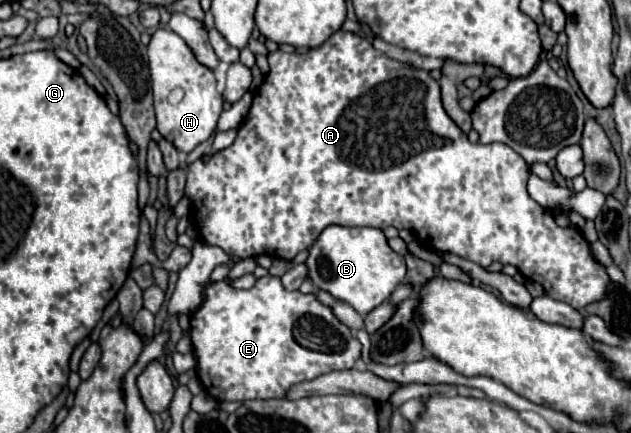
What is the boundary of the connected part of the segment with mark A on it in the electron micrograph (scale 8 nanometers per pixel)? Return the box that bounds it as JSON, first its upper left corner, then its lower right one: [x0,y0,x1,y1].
[186,29,610,311]

